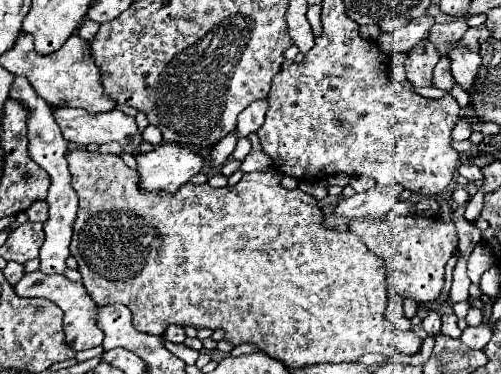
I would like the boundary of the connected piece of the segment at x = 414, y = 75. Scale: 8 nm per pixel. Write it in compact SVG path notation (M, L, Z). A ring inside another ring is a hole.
M419 42L413 46L405 60L405 76L415 88L431 86L431 74L435 64L439 62L441 52L435 48L433 42Z

